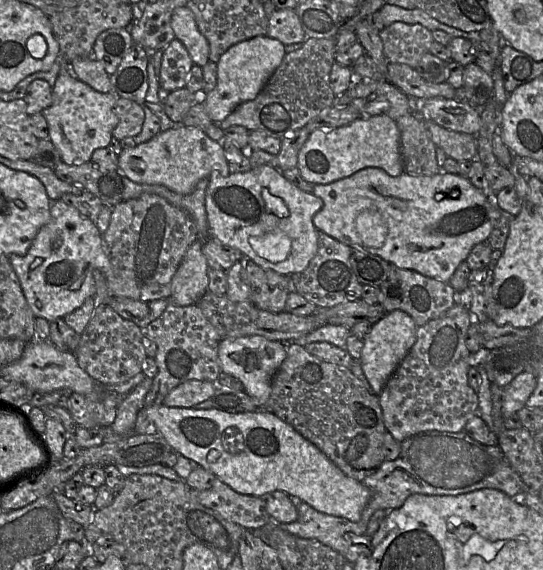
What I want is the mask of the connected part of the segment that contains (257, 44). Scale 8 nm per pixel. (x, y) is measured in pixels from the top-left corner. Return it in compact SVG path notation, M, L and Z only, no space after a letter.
M267 35L257 36L231 46L217 63L216 87L208 94L199 96L197 102L204 102L211 120L219 124L240 105L258 96L285 55L284 45Z

